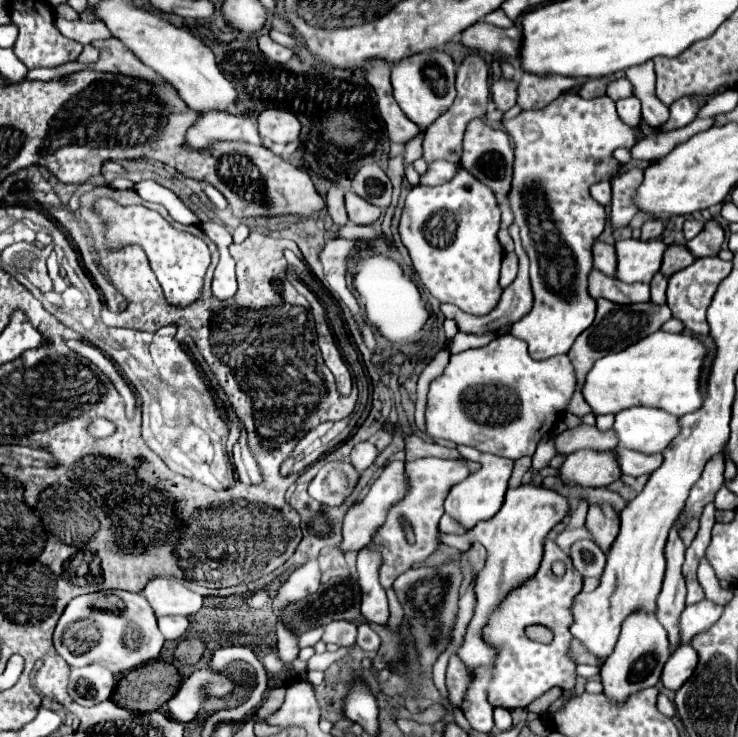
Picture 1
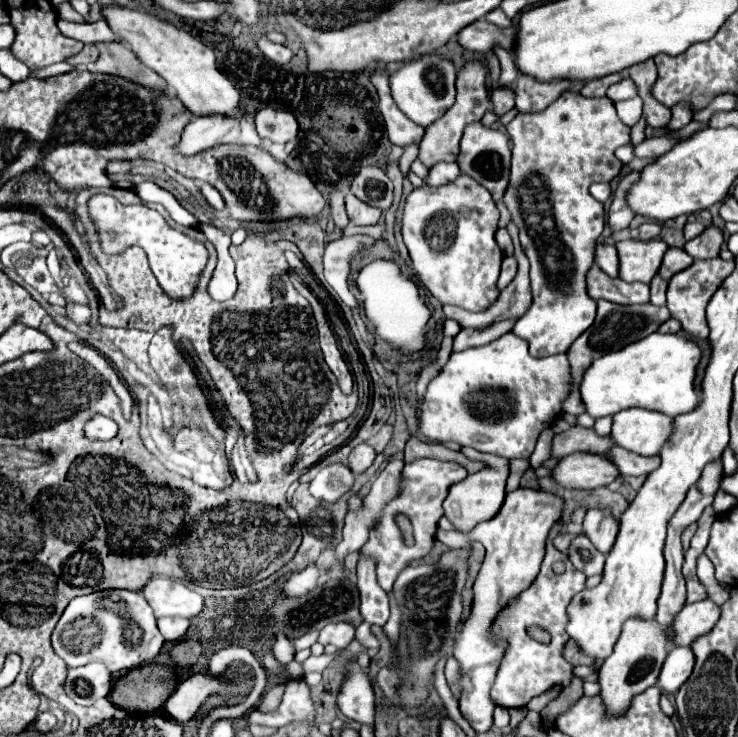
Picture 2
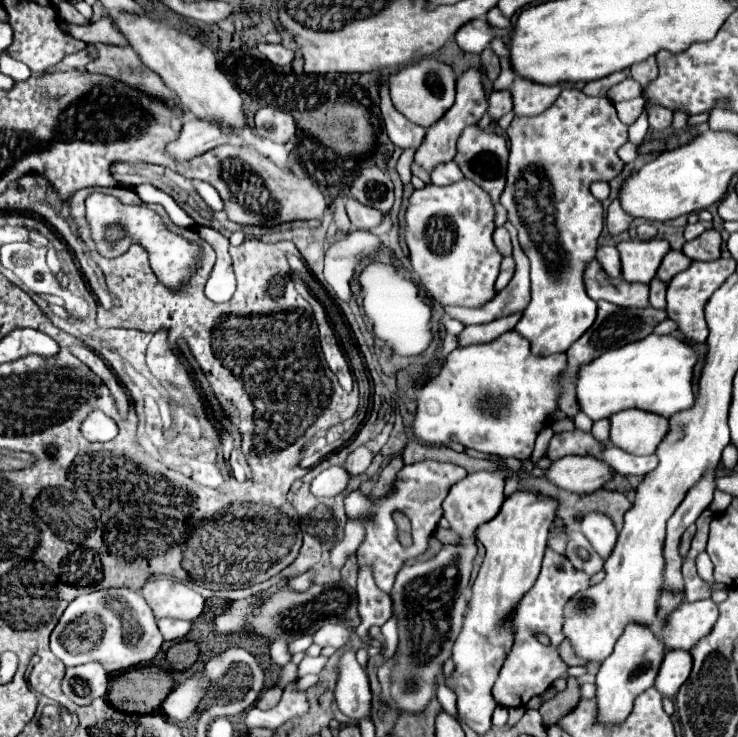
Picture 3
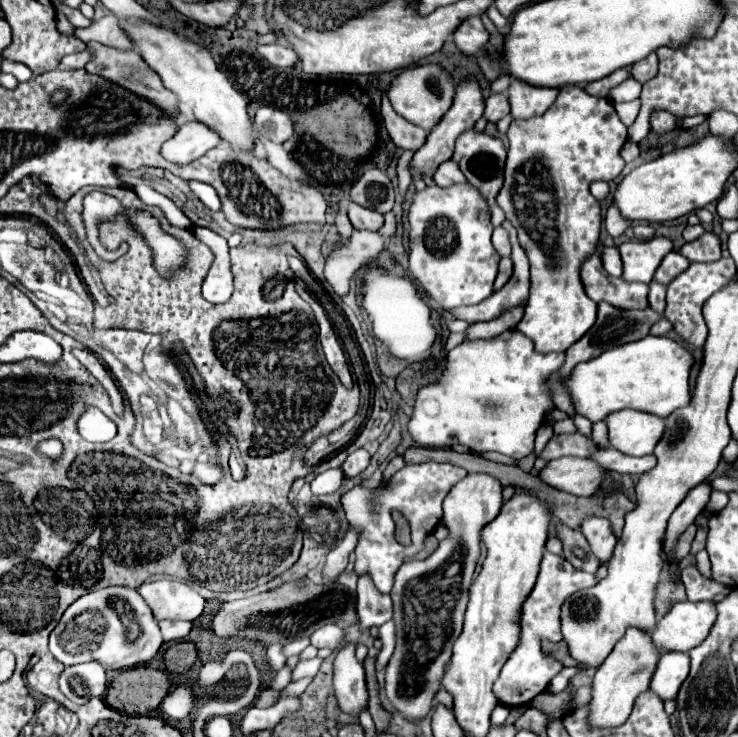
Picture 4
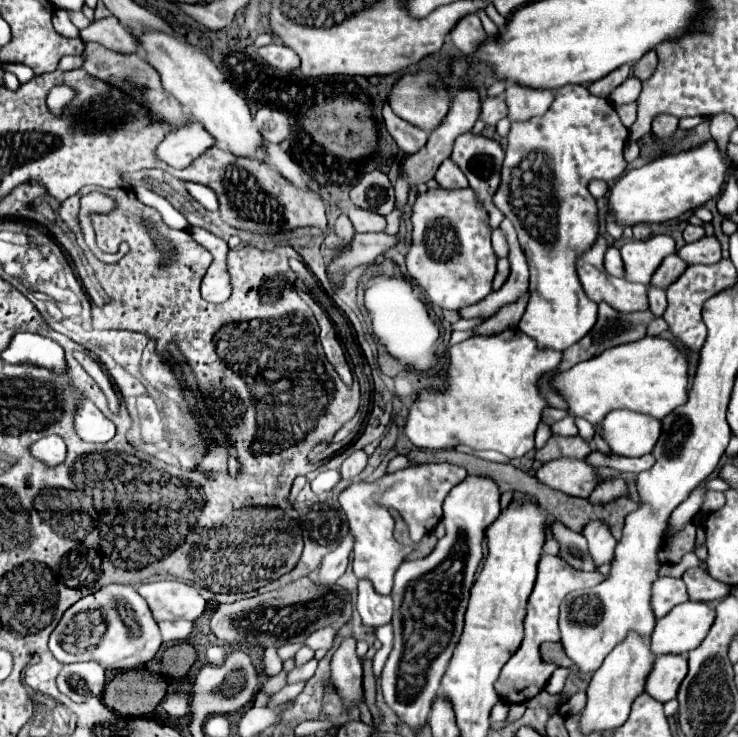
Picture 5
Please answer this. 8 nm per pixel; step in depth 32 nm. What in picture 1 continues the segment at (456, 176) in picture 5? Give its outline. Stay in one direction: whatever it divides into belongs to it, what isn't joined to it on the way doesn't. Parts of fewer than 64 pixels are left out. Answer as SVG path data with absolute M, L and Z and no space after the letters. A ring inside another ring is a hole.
M436 160L436 162L430 162L426 172L420 176L420 184L424 186L438 186L438 184L444 184L446 180L450 180L456 172L456 164L452 162L442 162L442 160Z

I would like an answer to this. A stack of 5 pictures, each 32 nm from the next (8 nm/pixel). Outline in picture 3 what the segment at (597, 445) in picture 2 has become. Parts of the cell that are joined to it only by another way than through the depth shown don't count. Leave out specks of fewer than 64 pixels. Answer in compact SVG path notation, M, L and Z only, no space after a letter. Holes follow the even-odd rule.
M574 428L572 432L562 432L562 434L556 434L550 442L550 448L548 448L548 458L550 460L558 460L558 458L564 458L564 456L570 456L570 454L580 454L580 456L596 456L598 452L602 452L606 448L604 442L598 442L592 432L584 432L584 430L578 430Z

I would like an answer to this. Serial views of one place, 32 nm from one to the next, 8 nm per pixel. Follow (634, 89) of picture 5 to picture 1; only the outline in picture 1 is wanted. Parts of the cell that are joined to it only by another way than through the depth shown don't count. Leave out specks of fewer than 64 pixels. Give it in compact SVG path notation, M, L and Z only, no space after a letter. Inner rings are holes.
M618 78L618 80L608 82L606 88L608 88L606 94L608 94L612 100L620 100L620 98L632 96L632 86L630 86L628 80L624 80L624 78Z

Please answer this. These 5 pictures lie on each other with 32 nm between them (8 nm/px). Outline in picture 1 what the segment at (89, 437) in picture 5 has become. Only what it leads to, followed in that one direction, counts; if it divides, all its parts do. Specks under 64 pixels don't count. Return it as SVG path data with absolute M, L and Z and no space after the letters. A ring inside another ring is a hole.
M100 418L100 420L92 422L90 432L92 432L92 436L110 436L114 432L114 424L104 420L104 418Z

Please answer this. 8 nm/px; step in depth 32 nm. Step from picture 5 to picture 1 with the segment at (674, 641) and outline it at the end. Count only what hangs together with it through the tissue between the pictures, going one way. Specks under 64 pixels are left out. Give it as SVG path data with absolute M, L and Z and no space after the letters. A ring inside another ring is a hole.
M700 600L692 606L686 606L686 610L680 616L680 632L682 632L682 644L690 642L694 634L708 630L720 616L722 616L722 606L710 602L710 600Z

